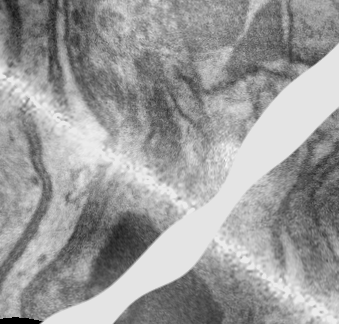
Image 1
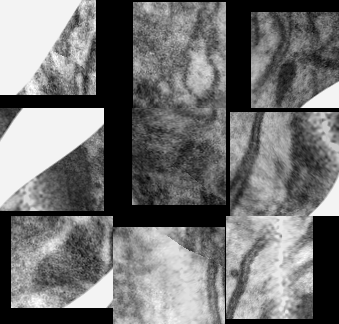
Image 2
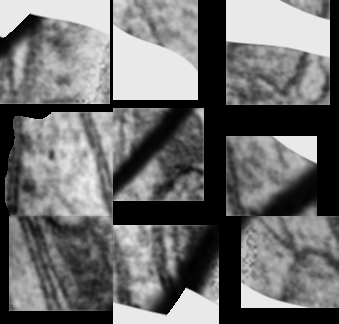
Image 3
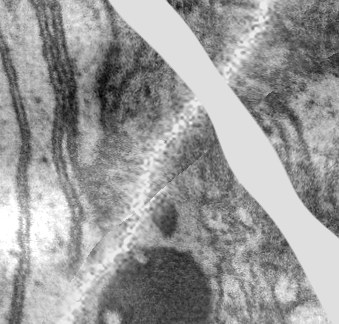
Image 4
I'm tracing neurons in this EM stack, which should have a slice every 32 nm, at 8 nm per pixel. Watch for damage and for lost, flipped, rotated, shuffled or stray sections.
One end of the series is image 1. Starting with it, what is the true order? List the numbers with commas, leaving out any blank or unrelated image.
1, 3, 2, 4

